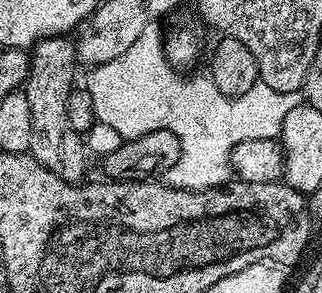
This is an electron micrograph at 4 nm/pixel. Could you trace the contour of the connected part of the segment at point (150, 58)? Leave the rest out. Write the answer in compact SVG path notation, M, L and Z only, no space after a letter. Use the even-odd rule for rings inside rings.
M155 23L146 26L138 39L126 51L114 58L114 62L95 65L86 81L86 87L94 102L94 114L97 121L113 127L124 139L144 136L154 130L170 130L181 143L181 157L177 164L166 173L166 183L169 188L217 188L230 179L230 163L234 146L238 142L250 142L258 138L276 140L282 130L282 122L286 122L286 114L294 110L302 102L300 92L279 92L270 90L270 86L256 83L241 96L224 96L214 86L211 75L192 76L183 80L181 73L169 64L164 54L165 33L158 30Z

